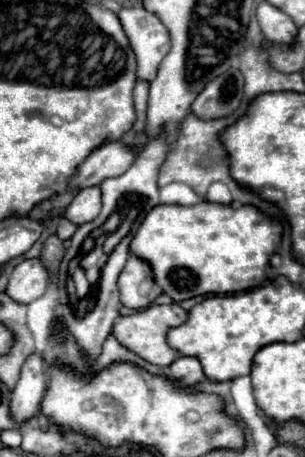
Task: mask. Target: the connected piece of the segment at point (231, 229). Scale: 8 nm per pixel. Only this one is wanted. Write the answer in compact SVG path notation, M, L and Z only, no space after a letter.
M202 200L194 206L168 204L156 206L146 214L130 244L130 252L144 258L152 266L156 284L162 286L164 294L168 294L174 302L182 302L194 296L232 294L260 286L266 280L266 268L270 264L270 258L282 240L282 230L282 224L268 222L268 216L264 216L252 204L240 208L208 200Z

